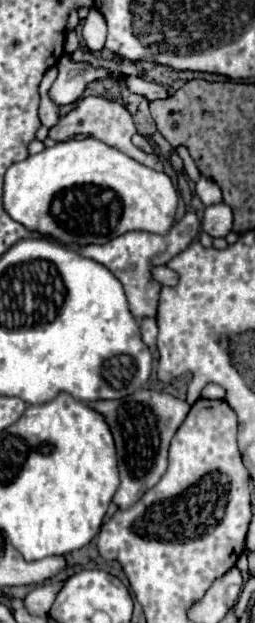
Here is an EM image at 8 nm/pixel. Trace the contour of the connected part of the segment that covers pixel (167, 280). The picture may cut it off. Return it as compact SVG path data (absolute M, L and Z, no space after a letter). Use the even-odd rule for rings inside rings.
M169 266L153 268L153 278L157 282L161 282L163 286L177 286L177 282L179 282L179 274L175 270L171 270Z

